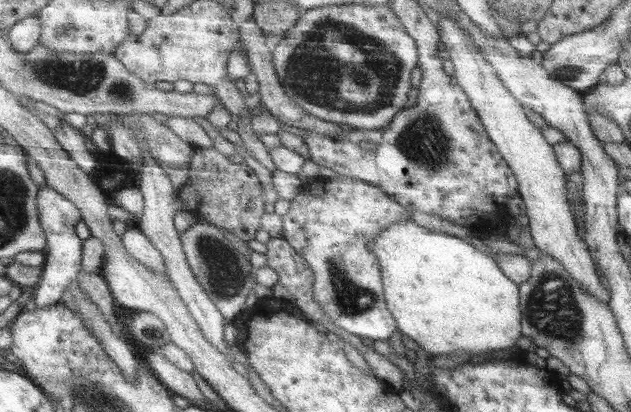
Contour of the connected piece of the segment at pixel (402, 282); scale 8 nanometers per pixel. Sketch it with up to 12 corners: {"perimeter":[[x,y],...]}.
{"perimeter":[[412,219],[375,237],[399,330],[432,356],[522,336],[519,285]]}

